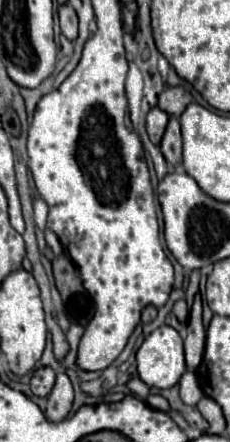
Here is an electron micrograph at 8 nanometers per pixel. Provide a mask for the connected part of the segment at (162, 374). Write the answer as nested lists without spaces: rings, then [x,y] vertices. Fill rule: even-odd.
[[[171,325],[157,327],[137,349],[139,377],[157,389],[173,387],[185,373],[183,339]]]

